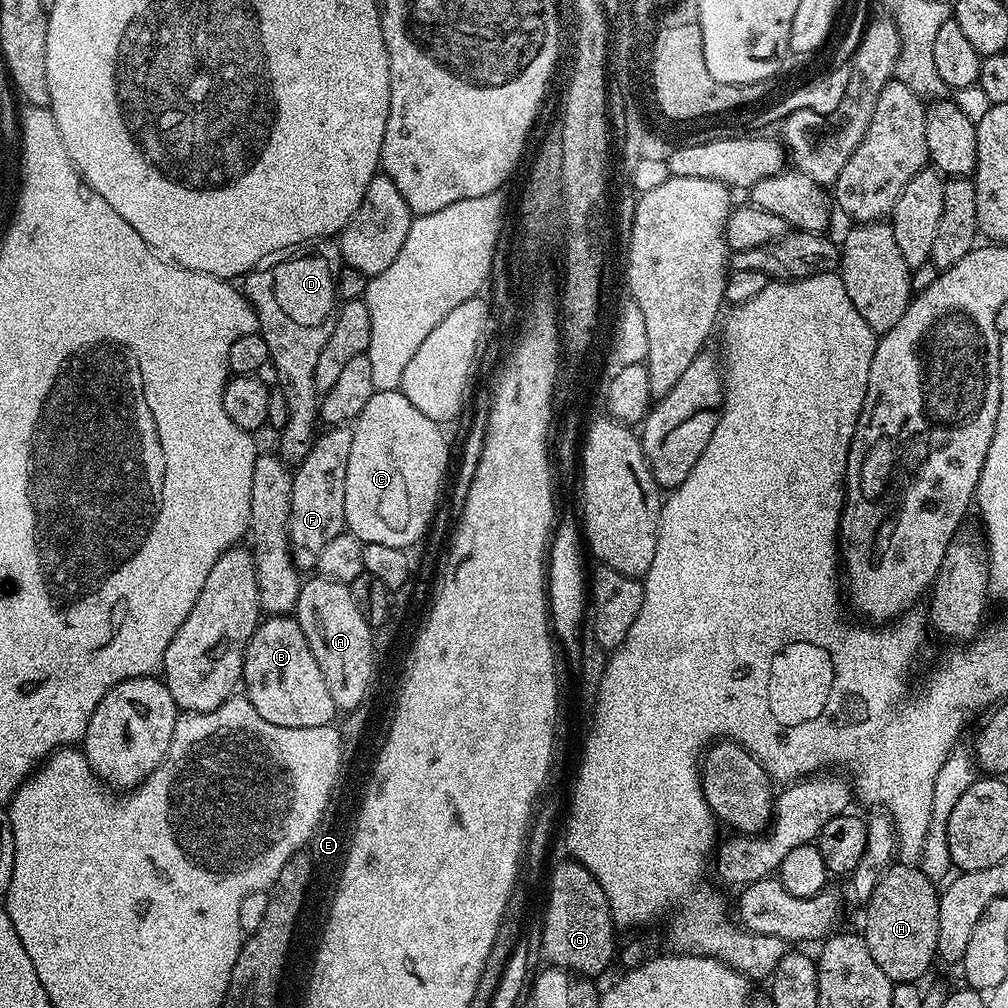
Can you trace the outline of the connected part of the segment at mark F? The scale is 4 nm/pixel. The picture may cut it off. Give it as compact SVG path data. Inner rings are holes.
M347 423L325 427L313 439L306 458L299 461L292 472L288 541L292 544L292 560L297 569L315 569L322 546L345 531L346 462L350 462L350 442L354 442L354 434Z

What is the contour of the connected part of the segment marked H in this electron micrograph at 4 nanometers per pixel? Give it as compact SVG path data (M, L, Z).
M893 863L884 869L877 880L874 890L870 894L868 903L863 909L864 929L862 935L866 946L870 950L870 958L882 966L882 974L897 984L911 984L923 981L928 967L937 963L938 946L938 922L939 922L939 900L938 888L934 881L920 871L919 867L908 864Z

